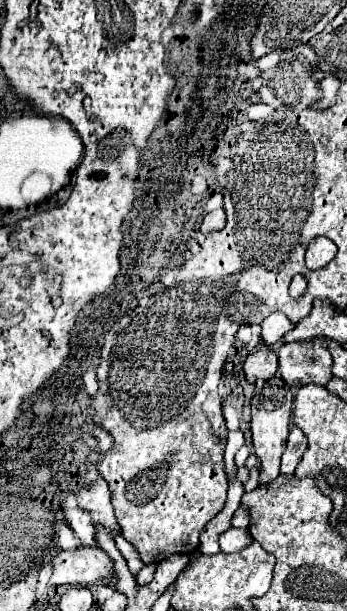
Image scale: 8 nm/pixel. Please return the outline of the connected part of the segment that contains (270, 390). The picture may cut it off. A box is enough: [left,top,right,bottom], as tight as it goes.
[251,377,293,485]

